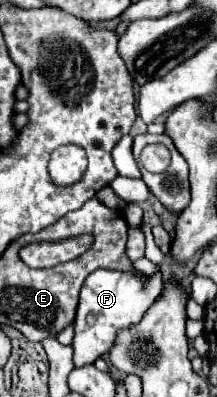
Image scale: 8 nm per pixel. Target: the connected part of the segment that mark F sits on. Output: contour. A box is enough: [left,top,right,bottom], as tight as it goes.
[73,268,163,366]

